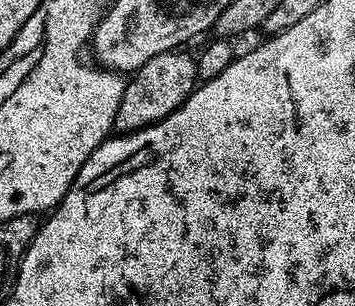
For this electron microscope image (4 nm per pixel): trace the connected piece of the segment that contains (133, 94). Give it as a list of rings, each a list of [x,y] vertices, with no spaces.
[[[182,50],[166,51],[153,57],[138,71],[126,80],[121,97],[121,105],[117,105],[117,117],[114,130],[119,133],[140,131],[143,127],[151,127],[161,121],[169,113],[173,113],[197,86],[195,74],[196,56],[182,55]]]

